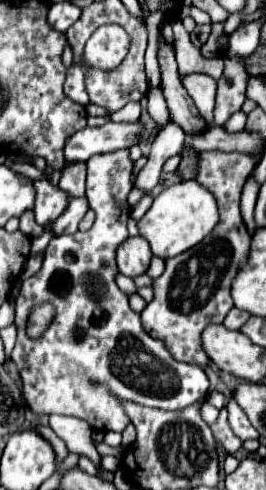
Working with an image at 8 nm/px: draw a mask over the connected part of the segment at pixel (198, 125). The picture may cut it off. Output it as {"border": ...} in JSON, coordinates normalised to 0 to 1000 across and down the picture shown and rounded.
{"border":[[[609,84],[594,120],[602,120],[602,141],[609,141],[609,173],[602,178],[609,178],[617,198],[632,206],[632,222],[639,222],[647,247],[662,255],[677,255],[699,276],[767,271],[789,255],[752,235],[752,227],[737,222],[722,198],[684,178],[677,157],[669,157],[669,141],[662,141],[654,104],[647,104],[639,92],[624,92],[624,84]]]}

